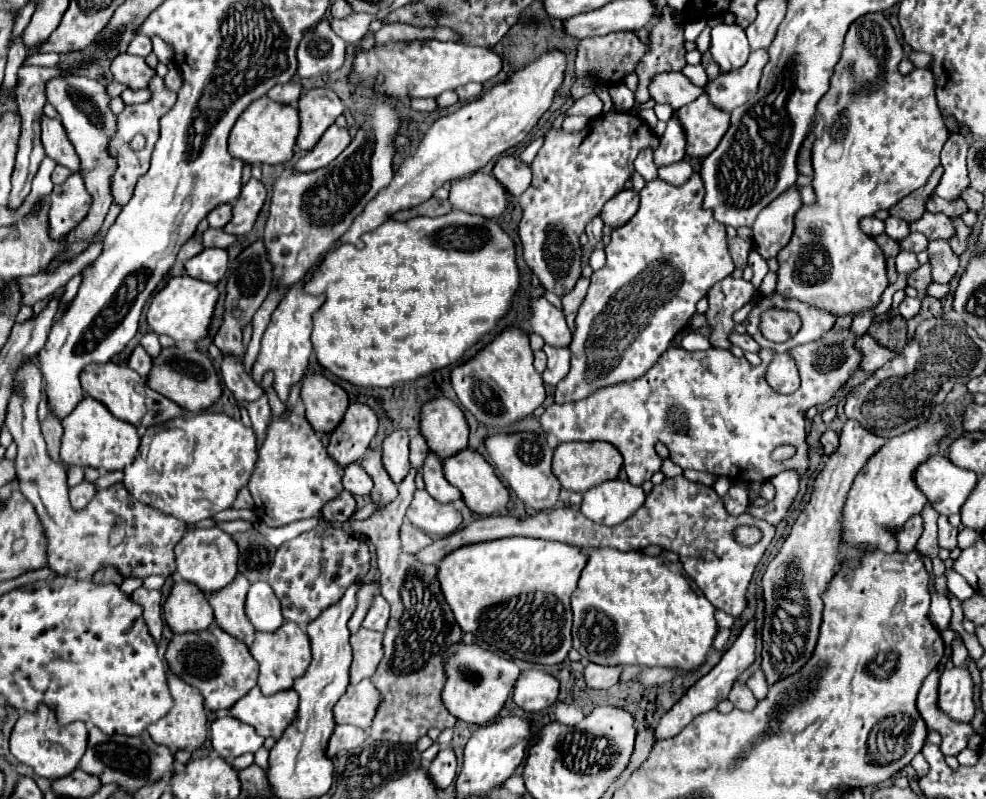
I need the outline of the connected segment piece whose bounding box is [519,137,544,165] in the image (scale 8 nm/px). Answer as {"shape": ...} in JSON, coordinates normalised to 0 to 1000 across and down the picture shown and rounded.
{"shape":[[[549,171],[545,175],[539,178],[533,186],[527,193],[528,200],[532,203],[534,207],[541,202],[541,198],[544,195],[545,190],[548,188],[552,178],[552,171]]]}

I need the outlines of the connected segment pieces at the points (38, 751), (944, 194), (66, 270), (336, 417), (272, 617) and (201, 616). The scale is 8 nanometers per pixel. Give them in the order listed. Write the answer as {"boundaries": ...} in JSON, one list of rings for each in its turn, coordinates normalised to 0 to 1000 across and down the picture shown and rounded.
{"boundaries":[[[[40,881],[35,891],[23,891],[19,896],[19,901],[17,901],[17,906],[15,906],[13,916],[11,916],[11,934],[9,934],[9,939],[11,939],[11,944],[21,956],[31,959],[38,971],[50,974],[50,976],[58,976],[58,974],[64,974],[64,971],[72,969],[78,961],[80,951],[84,949],[84,939],[88,939],[88,919],[90,916],[88,916],[88,911],[86,911],[84,904],[74,904],[74,906],[64,909],[64,906],[60,906],[56,886],[52,886],[48,881]]],[[[965,168],[954,188],[954,208],[958,210],[952,233],[948,235],[948,243],[952,243],[958,250],[971,250],[981,235],[981,185],[983,175],[979,175],[975,168]]],[[[95,302],[88,312],[84,313],[84,318],[80,318],[80,323],[74,323],[72,328],[64,328],[60,330],[54,340],[40,340],[38,345],[23,345],[17,348],[19,353],[19,363],[23,363],[23,375],[25,380],[33,383],[35,378],[42,378],[44,373],[52,370],[56,363],[64,360],[74,345],[82,343],[84,335],[88,335],[98,318],[104,312],[103,302]]],[[[311,466],[305,473],[305,501],[307,501],[309,513],[311,513],[309,521],[322,541],[336,541],[346,528],[346,523],[354,508],[352,491],[346,483],[342,483],[338,476],[334,476],[332,471],[319,468],[319,466]]],[[[259,728],[253,733],[248,766],[259,788],[265,791],[279,791],[289,778],[285,771],[283,751],[271,728]]],[[[177,728],[165,763],[171,786],[180,793],[208,788],[216,778],[216,763],[208,743],[194,728]]]]}

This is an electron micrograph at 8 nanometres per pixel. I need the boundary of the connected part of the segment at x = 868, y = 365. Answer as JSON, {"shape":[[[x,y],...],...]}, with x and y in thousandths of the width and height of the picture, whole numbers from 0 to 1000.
{"shape":[[[875,418],[869,426],[869,433],[875,438],[875,453],[873,453],[873,463],[877,466],[887,466],[891,463],[896,456],[904,453],[910,443],[908,438],[896,438],[896,433],[891,433],[891,428],[887,428],[887,423],[883,423],[883,418]]]}

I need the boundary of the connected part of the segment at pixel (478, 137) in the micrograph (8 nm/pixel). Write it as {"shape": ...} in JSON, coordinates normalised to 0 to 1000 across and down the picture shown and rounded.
{"shape":[[[559,63],[543,73],[543,78],[537,78],[532,88],[522,90],[514,103],[508,103],[508,108],[500,108],[484,125],[470,130],[463,140],[441,150],[439,158],[433,163],[431,173],[427,175],[425,185],[409,200],[397,230],[390,233],[370,258],[368,268],[364,268],[364,273],[360,273],[360,278],[356,280],[356,288],[352,288],[352,293],[348,293],[348,298],[344,298],[340,308],[346,308],[346,303],[364,300],[366,293],[386,283],[401,265],[417,263],[433,253],[451,228],[459,228],[463,223],[480,218],[488,213],[496,200],[524,183],[541,163],[547,148],[559,135],[563,115],[571,105],[573,85],[573,68],[569,63]]]}

